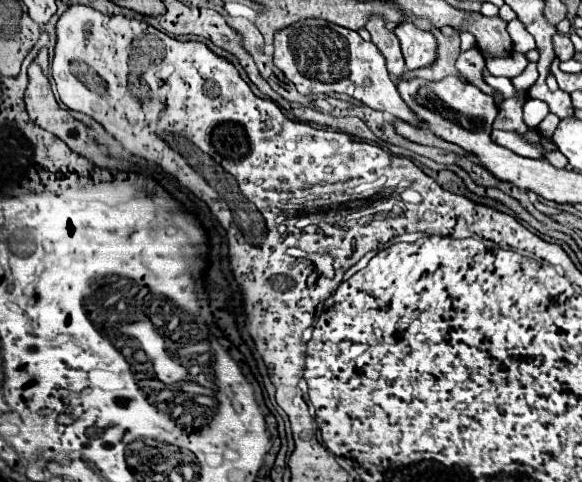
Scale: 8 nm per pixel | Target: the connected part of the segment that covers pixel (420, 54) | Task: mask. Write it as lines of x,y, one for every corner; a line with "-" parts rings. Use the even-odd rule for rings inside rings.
403,22
395,28
395,36
401,42
407,70
427,68
437,60
437,40
431,32
421,30
411,22

